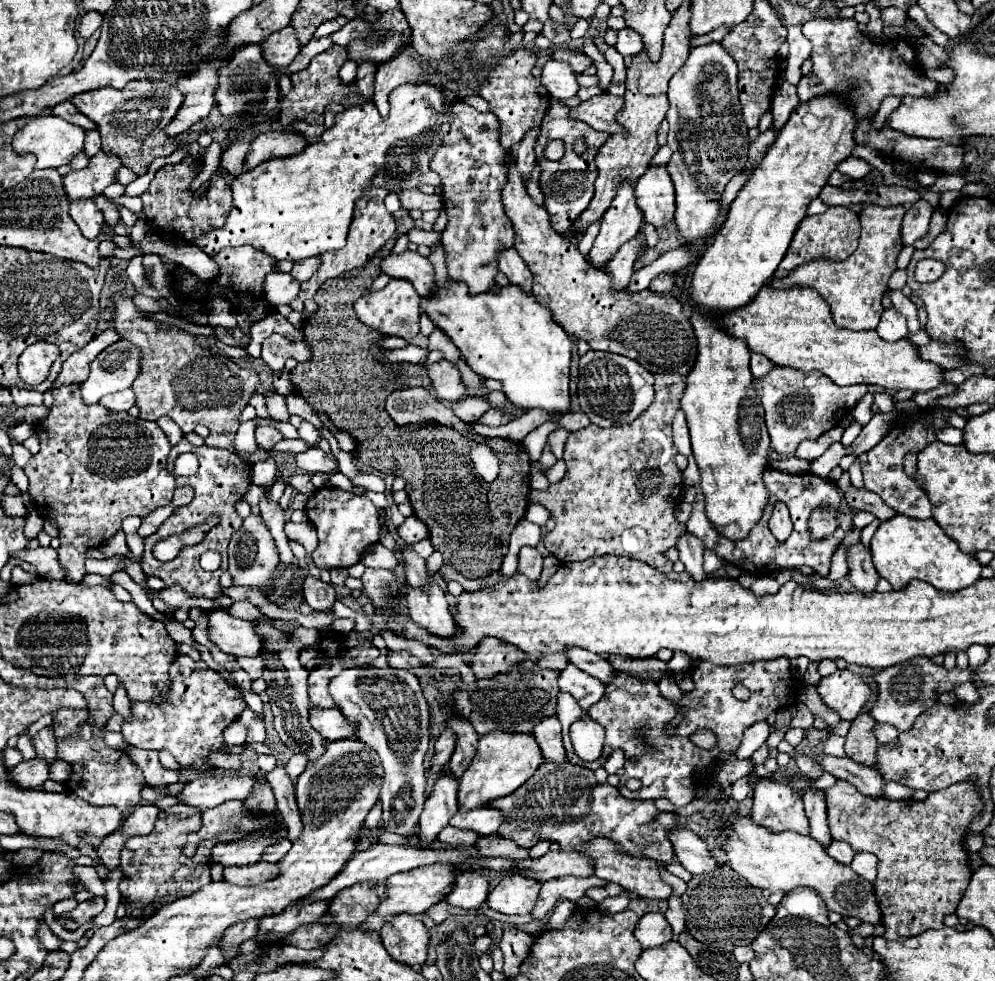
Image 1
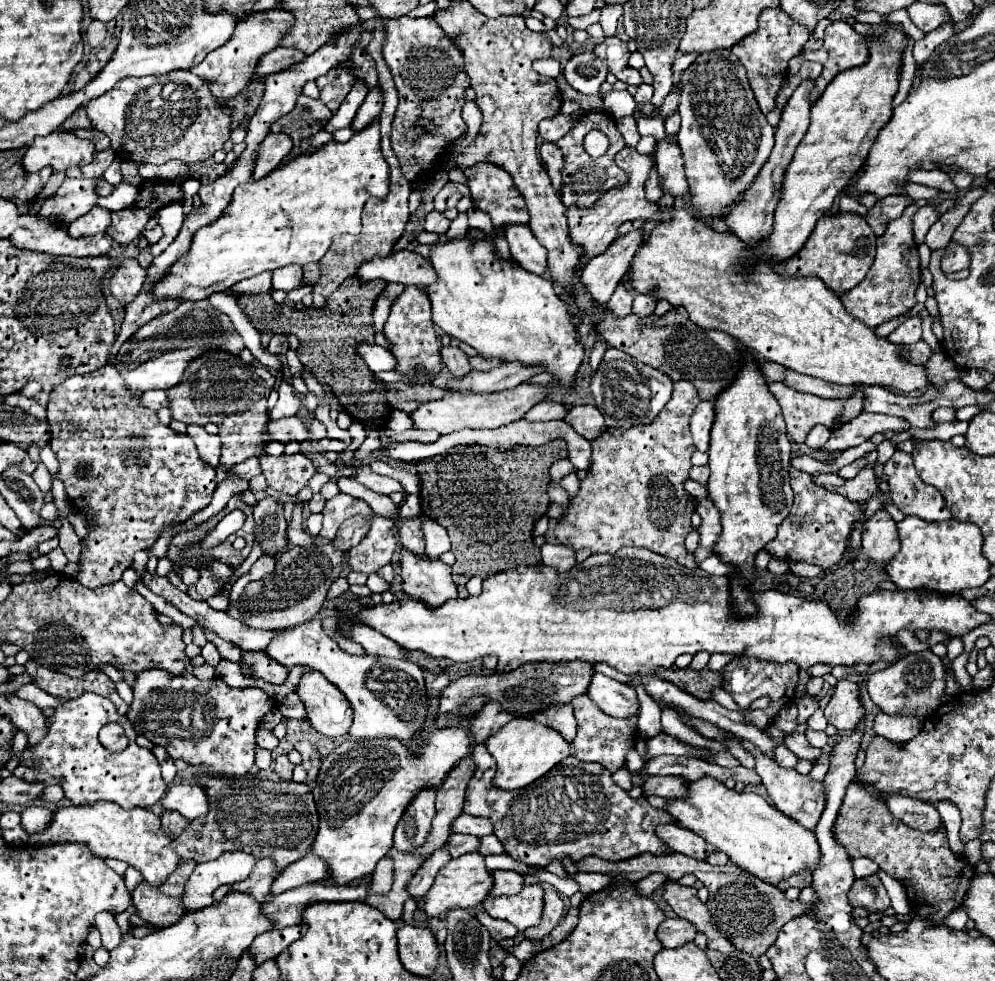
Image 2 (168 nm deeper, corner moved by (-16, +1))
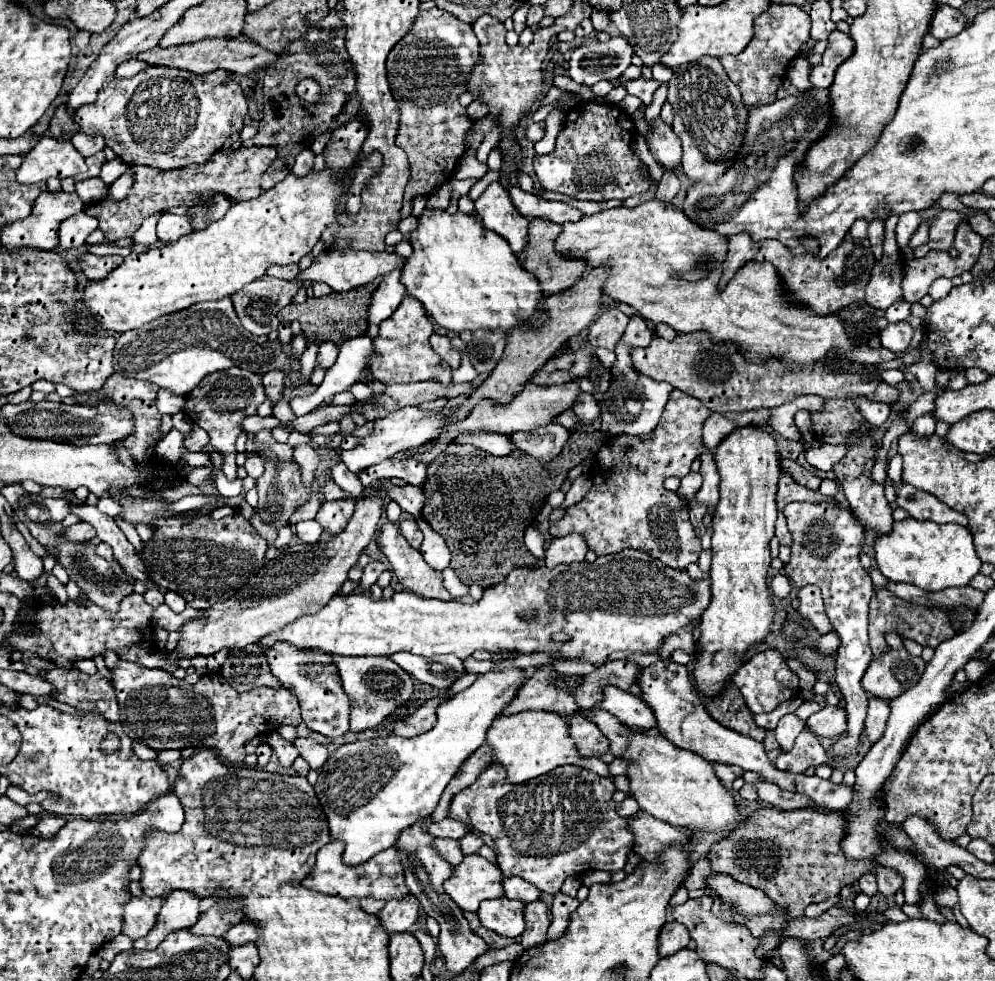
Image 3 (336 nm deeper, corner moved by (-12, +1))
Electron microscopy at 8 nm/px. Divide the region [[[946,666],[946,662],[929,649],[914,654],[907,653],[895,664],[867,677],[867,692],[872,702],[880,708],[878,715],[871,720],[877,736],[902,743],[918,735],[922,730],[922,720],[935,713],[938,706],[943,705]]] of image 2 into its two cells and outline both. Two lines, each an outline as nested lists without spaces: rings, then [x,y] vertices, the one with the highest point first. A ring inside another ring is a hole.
[[[932,650],[907,653],[895,664],[884,670],[870,674],[865,680],[865,687],[872,702],[881,712],[897,717],[926,719],[935,713],[938,706],[943,705],[943,694],[946,689],[947,664]]]
[[[881,711],[871,721],[877,736],[883,736],[895,743],[908,742],[922,730],[921,719],[897,717]]]

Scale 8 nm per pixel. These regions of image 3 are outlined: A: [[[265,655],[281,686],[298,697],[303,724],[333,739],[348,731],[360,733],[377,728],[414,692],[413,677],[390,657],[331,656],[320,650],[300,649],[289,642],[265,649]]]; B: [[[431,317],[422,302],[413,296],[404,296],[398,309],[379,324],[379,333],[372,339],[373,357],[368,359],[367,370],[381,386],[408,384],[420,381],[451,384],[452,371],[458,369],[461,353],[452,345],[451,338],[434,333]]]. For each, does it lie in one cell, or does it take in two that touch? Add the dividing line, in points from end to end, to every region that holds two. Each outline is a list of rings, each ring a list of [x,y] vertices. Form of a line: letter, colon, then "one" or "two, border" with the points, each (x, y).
A: two, border (332, 656), (331, 658), (349, 700), (348, 723), (350, 730)
B: two, border (433, 333), (428, 339), (430, 347), (453, 370)

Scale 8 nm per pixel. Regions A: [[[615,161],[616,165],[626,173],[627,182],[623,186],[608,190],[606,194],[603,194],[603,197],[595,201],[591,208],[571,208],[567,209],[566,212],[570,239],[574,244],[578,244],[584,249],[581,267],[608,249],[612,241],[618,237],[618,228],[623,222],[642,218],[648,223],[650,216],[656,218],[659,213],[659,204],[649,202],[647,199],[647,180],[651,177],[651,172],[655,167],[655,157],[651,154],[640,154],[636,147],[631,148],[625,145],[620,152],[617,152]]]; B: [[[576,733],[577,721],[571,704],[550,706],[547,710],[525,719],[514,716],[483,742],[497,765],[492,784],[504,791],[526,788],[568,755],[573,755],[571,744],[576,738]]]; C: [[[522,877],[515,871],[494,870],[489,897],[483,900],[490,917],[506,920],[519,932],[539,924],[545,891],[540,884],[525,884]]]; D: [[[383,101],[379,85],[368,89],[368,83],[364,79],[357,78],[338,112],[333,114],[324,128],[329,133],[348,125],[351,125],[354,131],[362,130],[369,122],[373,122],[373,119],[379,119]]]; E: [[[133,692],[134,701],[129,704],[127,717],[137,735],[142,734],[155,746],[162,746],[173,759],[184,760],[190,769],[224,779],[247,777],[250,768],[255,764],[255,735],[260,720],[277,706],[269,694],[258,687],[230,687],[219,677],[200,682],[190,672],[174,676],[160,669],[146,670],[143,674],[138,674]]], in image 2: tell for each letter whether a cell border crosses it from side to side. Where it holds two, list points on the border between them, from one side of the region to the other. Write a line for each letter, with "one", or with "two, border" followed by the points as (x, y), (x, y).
A: one
B: two, border (530, 718), (555, 729), (570, 744)
C: two, border (524, 882), (515, 893), (489, 897)
D: two, border (369, 89), (357, 108), (351, 124)
E: one

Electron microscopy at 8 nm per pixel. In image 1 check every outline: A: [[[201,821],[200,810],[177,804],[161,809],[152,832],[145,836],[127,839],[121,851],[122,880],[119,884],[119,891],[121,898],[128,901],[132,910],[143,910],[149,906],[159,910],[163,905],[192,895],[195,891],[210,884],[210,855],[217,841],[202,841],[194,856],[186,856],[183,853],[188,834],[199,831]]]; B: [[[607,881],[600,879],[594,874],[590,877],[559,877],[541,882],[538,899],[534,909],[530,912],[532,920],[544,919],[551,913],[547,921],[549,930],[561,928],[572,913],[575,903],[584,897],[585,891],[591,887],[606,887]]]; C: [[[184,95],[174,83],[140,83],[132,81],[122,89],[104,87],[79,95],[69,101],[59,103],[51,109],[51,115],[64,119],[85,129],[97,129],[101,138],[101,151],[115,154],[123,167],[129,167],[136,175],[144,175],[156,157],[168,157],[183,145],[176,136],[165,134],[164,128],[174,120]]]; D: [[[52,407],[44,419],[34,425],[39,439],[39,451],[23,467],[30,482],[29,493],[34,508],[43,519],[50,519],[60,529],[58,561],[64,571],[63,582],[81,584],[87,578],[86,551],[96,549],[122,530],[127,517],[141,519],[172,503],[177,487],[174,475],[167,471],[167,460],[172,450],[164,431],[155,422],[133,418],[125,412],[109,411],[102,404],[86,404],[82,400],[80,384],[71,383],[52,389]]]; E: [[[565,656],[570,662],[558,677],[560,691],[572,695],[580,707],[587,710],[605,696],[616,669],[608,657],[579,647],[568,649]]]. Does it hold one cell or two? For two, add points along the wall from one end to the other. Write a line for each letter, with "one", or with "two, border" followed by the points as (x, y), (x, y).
A: one
B: two, border (574, 903), (571, 900), (560, 899), (551, 912)
C: two, border (70, 100), (84, 114), (97, 128)
D: one
E: two, border (569, 663), (572, 662), (581, 670), (606, 684)

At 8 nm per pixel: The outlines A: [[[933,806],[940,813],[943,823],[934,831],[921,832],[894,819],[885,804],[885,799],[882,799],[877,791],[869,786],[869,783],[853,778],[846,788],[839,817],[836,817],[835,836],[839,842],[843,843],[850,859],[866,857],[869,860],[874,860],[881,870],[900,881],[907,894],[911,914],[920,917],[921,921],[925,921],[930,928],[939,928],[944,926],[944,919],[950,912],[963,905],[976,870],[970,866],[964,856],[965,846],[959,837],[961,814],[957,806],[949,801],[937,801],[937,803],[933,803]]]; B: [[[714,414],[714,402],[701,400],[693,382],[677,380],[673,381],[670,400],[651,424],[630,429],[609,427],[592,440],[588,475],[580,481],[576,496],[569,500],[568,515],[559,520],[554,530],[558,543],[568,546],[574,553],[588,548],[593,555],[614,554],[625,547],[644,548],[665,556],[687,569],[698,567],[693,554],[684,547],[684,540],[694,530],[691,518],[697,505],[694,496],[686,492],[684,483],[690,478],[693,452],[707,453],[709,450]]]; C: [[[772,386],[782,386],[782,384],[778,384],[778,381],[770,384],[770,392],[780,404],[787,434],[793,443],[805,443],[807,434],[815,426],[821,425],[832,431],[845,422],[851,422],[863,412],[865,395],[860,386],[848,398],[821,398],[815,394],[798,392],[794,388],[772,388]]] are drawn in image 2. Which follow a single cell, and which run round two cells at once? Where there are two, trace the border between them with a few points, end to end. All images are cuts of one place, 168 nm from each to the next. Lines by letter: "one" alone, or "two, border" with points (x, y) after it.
A: two, border (943, 823), (949, 847), (956, 853), (963, 855)
B: two, border (701, 400), (692, 410), (688, 419), (689, 434), (696, 450)
C: one

